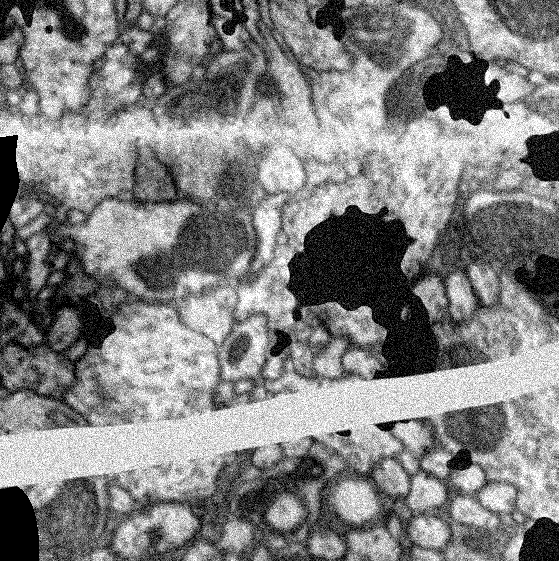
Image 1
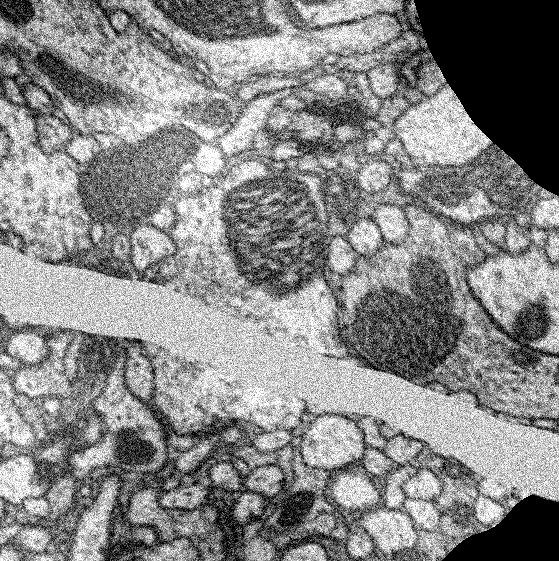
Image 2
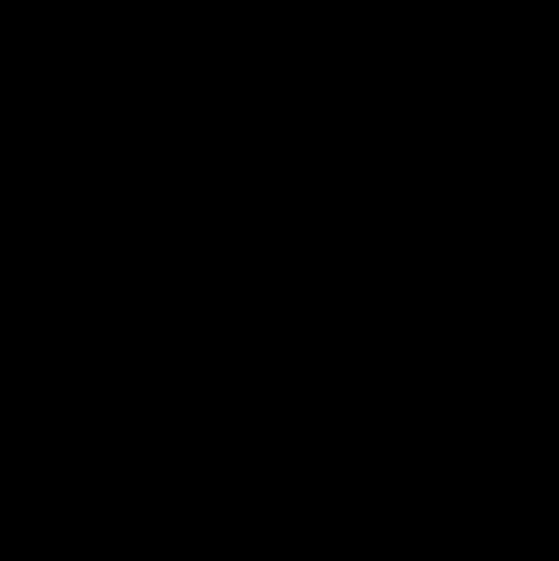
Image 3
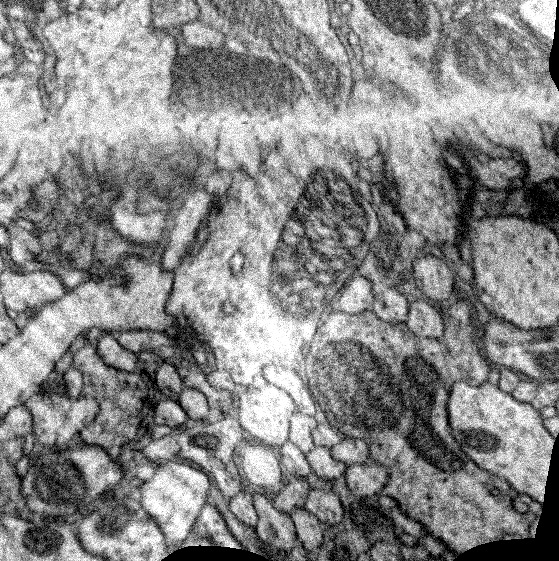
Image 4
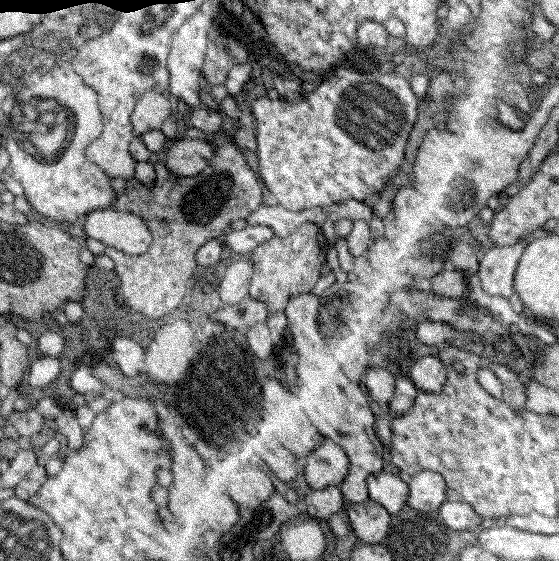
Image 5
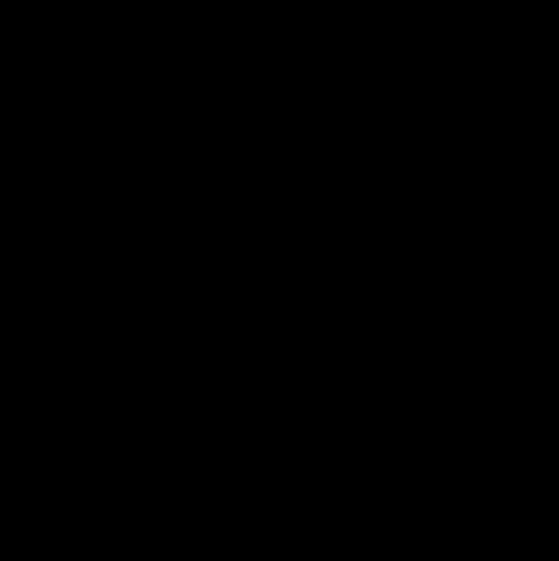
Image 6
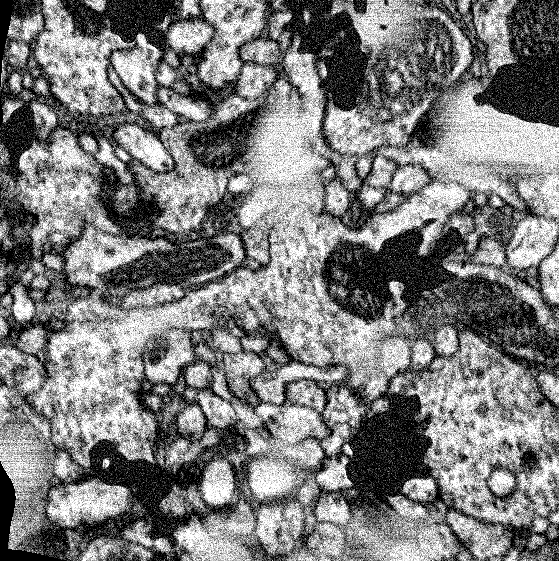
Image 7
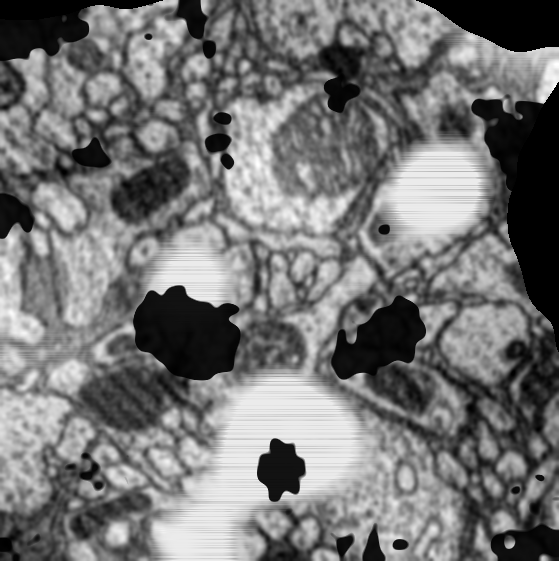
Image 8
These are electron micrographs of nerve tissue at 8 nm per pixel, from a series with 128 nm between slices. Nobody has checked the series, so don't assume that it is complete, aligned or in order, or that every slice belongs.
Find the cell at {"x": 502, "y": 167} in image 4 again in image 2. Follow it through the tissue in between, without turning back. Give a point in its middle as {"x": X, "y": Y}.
{"x": 385, "y": 77}

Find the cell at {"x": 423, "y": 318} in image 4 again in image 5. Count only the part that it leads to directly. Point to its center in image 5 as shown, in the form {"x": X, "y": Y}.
{"x": 430, "y": 373}

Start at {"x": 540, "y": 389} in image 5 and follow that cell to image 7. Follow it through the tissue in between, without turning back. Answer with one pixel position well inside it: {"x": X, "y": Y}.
{"x": 558, "y": 393}

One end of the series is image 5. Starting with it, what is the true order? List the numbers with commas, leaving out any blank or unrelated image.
5, 8, 7, 1, 2, 4

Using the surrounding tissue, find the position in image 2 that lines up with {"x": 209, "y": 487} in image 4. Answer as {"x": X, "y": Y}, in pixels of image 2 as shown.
{"x": 331, "y": 546}

